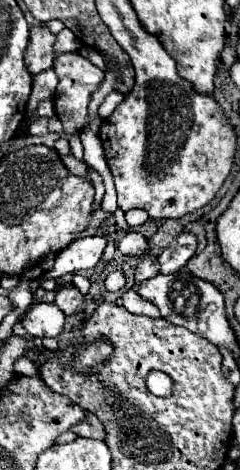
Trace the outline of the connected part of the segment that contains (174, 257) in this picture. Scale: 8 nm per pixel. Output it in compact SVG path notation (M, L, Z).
M189 232L179 234L173 244L169 248L165 248L159 256L157 256L157 264L159 264L159 272L161 274L175 274L181 266L187 264L187 260L195 254L195 246L197 246L197 238Z

